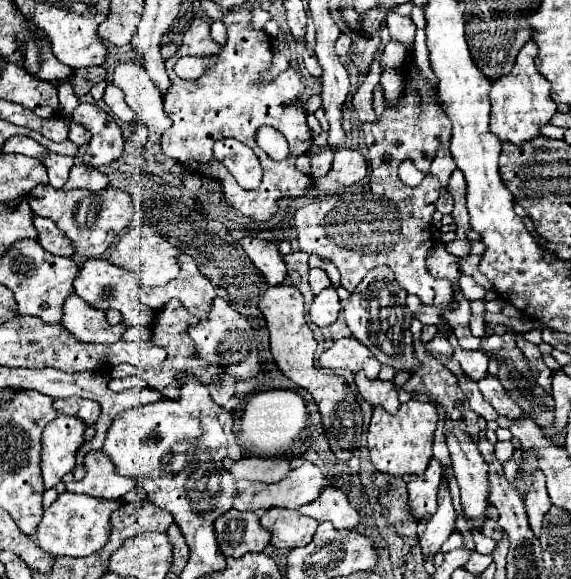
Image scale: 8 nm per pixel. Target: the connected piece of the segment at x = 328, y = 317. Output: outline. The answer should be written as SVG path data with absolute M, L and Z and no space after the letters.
M324 288L312 302L310 306L310 320L318 326L330 326L336 322L340 312L340 298L336 294L336 288Z

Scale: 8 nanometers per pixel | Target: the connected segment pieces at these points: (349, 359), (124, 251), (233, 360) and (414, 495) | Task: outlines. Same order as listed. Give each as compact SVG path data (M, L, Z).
M354 336L340 338L332 348L320 354L320 366L324 368L346 368L350 372L364 370L368 378L376 378L380 372L380 362L376 362L374 354L360 344Z
M140 224L140 226L132 228L132 230L128 230L118 240L118 244L110 250L110 254L106 254L106 260L110 264L116 264L116 266L122 266L126 270L136 272L140 276L140 284L142 286L164 286L170 280L174 280L178 270L180 270L180 266L176 262L176 256L178 256L178 248L176 246L172 246L162 236L158 236L150 226Z
M214 298L208 318L188 328L188 336L194 340L194 356L198 360L220 366L222 370L232 374L232 378L252 378L260 372L254 330L250 322L238 310L234 310L224 298Z
M430 458L428 470L422 476L408 478L408 502L416 520L422 520L424 514L436 510L436 494L442 480L442 466L436 458Z

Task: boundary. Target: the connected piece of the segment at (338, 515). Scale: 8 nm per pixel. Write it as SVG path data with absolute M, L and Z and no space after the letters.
M332 486L324 488L320 498L316 498L314 502L304 504L300 508L300 512L304 516L310 516L310 518L318 520L318 522L328 520L336 528L350 528L352 530L360 522L360 514L352 508L348 496L342 490L332 488Z

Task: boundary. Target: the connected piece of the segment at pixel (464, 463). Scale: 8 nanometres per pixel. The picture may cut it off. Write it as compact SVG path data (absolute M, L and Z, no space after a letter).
M444 418L444 436L446 436L448 450L450 450L454 476L456 476L458 486L460 486L462 508L464 508L466 516L472 518L472 522L474 522L474 530L480 530L482 520L486 518L486 516L484 516L484 510L486 510L486 506L490 504L490 502L488 502L488 480L486 480L488 464L482 460L480 452L476 450L476 444L474 444L472 436L466 434L466 432L462 432L462 430L458 428L458 424L460 424L460 422L456 422L456 420L452 420L452 418Z

